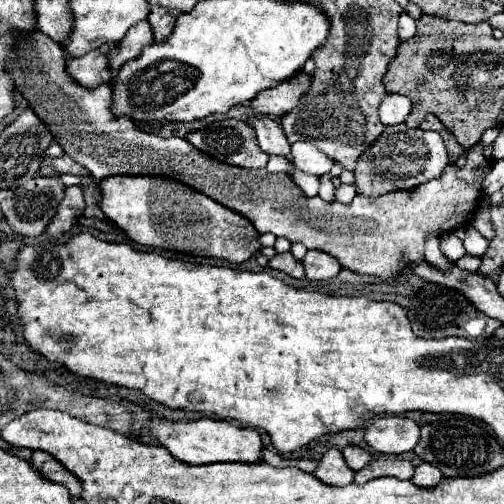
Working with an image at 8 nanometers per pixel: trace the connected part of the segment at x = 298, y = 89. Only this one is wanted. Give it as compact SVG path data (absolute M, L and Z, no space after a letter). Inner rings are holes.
M298 72L290 80L280 82L274 88L262 90L250 102L250 108L258 114L270 114L270 116L288 114L296 106L296 102L304 94L304 90L308 90L308 86L310 86L310 76L306 76L304 72Z

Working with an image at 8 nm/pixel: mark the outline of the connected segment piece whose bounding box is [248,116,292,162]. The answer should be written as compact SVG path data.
M254 118L248 122L254 130L256 130L256 136L258 136L258 144L260 148L270 154L270 156L284 156L288 162L292 162L290 158L290 144L284 136L284 130L270 118Z

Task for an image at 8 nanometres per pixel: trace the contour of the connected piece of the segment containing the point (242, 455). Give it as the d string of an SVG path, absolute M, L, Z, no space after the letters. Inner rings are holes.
M156 418L152 420L154 438L164 444L164 448L186 464L214 464L214 462L244 462L256 464L262 462L262 438L254 428L238 428L224 420L200 418L192 422L170 422Z

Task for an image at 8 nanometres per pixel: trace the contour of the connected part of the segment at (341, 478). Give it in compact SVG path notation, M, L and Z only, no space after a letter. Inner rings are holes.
M330 448L322 456L314 476L328 486L348 486L354 482L354 472L348 470L348 464L344 462L344 456L338 448Z

